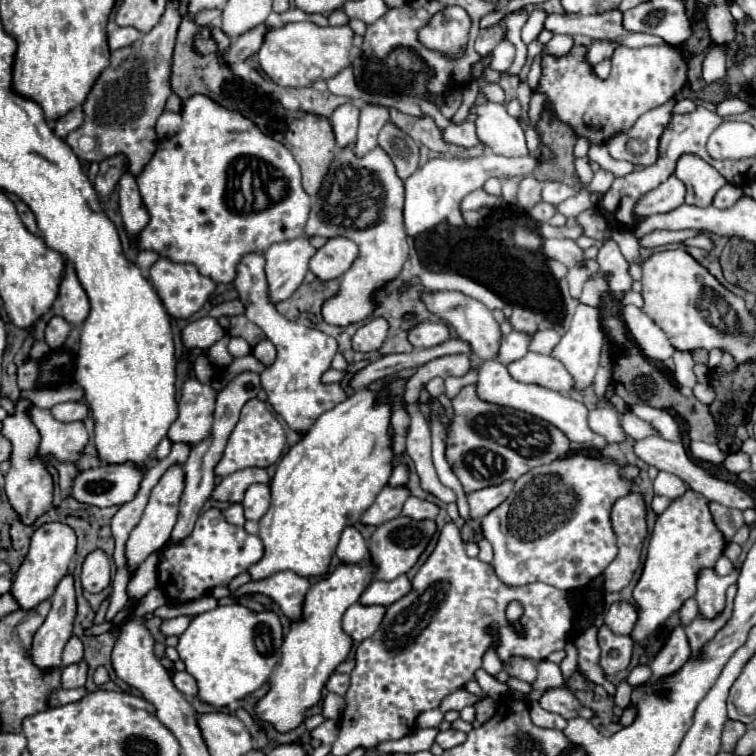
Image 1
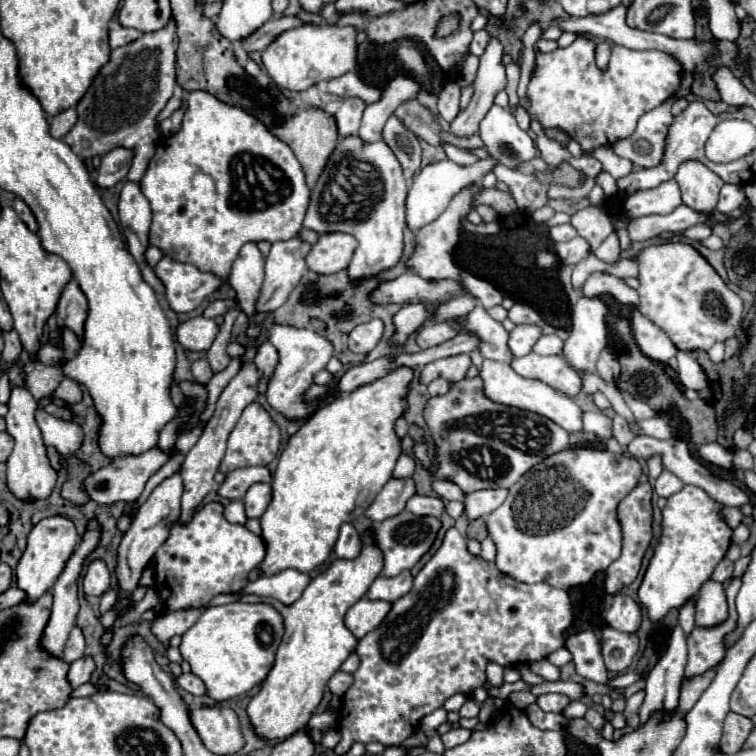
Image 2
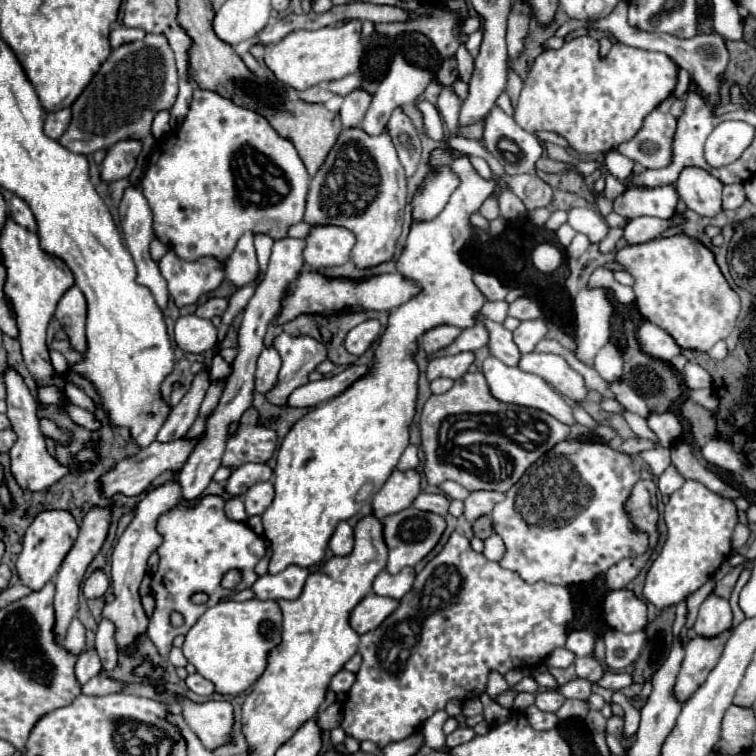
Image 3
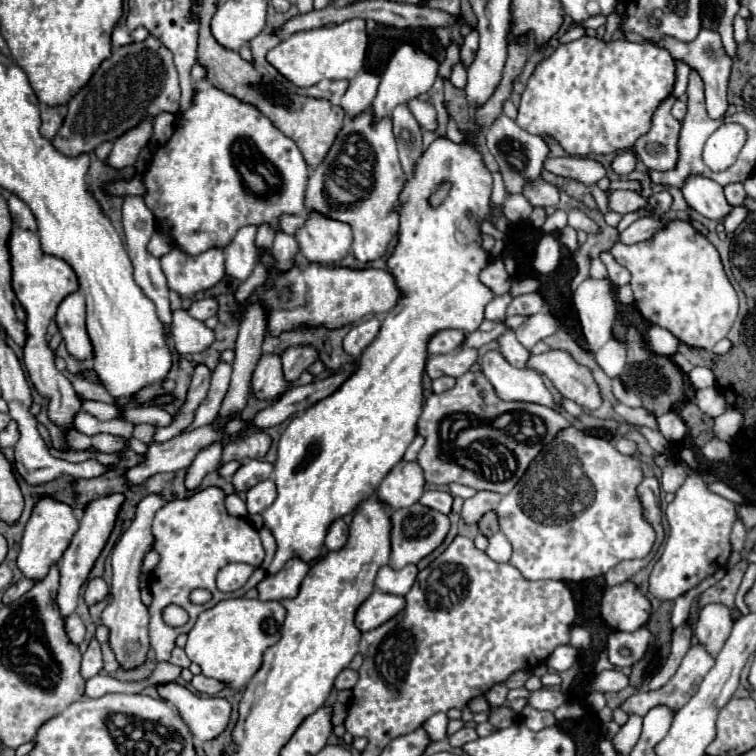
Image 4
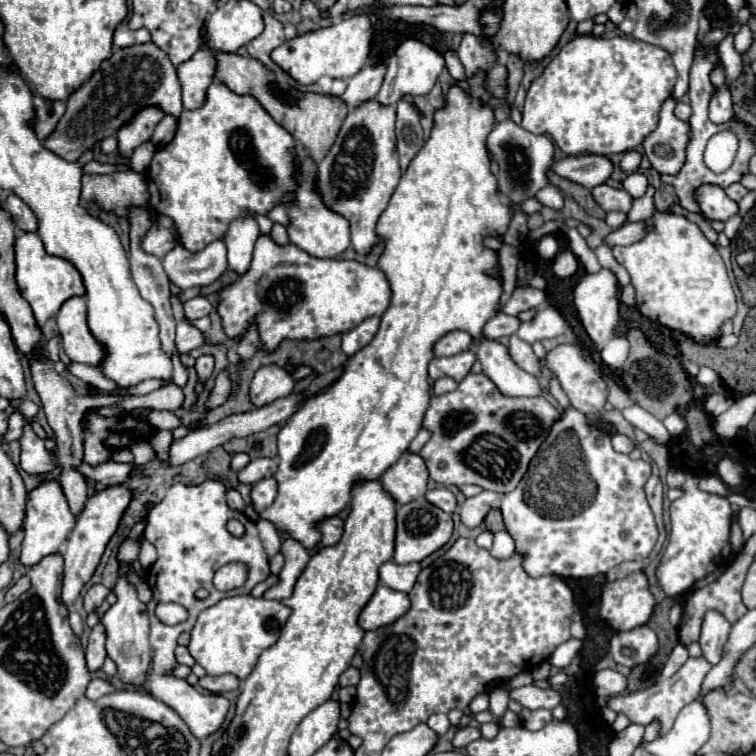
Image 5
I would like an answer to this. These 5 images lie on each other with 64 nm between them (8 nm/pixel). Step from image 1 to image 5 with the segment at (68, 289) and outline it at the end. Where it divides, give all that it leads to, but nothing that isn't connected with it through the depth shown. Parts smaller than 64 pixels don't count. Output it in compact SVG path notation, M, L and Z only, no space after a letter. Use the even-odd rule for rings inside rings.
M82 296L68 298L56 316L62 346L72 362L98 366L102 362L102 346L90 336L86 324L86 300Z

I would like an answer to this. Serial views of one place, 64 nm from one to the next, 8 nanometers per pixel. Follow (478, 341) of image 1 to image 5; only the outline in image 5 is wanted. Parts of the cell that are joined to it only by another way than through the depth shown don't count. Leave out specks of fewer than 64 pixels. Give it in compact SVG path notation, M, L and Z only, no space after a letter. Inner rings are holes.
M514 334L508 340L508 354L522 370L526 370L526 372L530 372L534 376L540 374L540 360L534 356L532 346L518 340L518 336L514 336Z

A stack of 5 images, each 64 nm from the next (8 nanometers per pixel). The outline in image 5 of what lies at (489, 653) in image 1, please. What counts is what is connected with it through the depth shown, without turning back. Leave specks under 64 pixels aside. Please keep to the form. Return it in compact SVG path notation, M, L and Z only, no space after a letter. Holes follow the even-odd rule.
M494 688L490 692L490 712L500 720L502 714L506 712L508 708L508 690L506 688Z

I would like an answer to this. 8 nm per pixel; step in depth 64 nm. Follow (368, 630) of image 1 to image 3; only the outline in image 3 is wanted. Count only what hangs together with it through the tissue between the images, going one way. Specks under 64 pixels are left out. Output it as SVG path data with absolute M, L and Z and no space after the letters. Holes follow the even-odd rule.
M368 594L350 612L350 626L358 636L362 636L378 628L378 624L382 624L382 620L390 616L390 612L394 612L396 606L398 606L396 600L386 600L384 596Z

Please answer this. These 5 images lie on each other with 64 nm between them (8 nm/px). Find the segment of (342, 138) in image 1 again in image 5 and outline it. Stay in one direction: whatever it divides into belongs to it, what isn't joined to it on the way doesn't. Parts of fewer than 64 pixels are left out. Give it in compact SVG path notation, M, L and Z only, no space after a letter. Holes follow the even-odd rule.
M370 64L366 68L362 68L356 76L352 76L348 80L348 88L342 94L342 102L354 110L360 104L372 100L378 94L378 88L382 86L382 76L386 74L386 66L384 64Z

